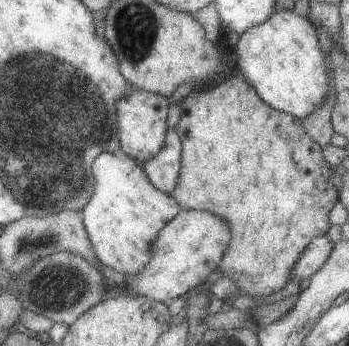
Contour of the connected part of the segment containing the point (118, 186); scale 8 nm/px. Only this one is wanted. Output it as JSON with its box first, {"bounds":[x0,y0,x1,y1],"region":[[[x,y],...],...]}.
{"bounds":[81,152,181,276],"region":[[[121,152],[119,155],[102,153],[95,159],[95,191],[81,212],[100,263],[134,276],[151,261],[153,241],[161,229],[181,210],[171,194],[159,191],[149,181],[139,162]]]}

